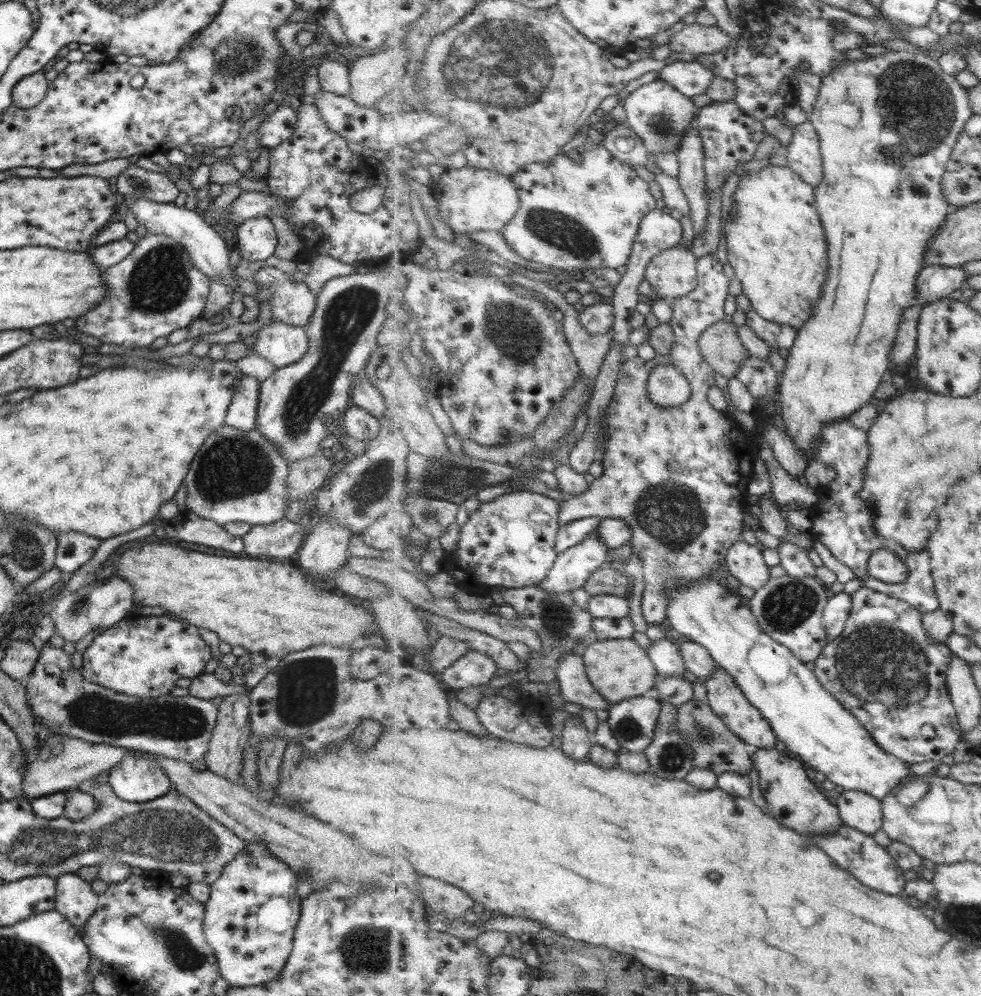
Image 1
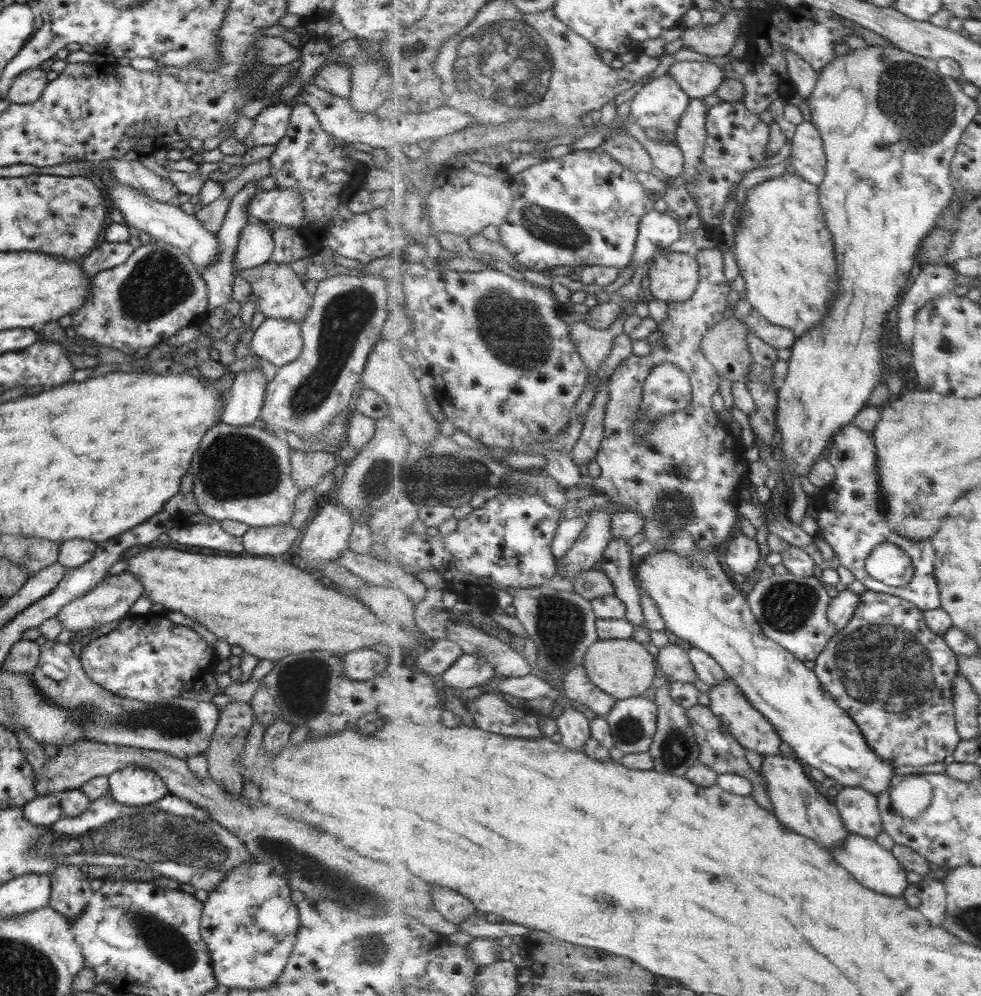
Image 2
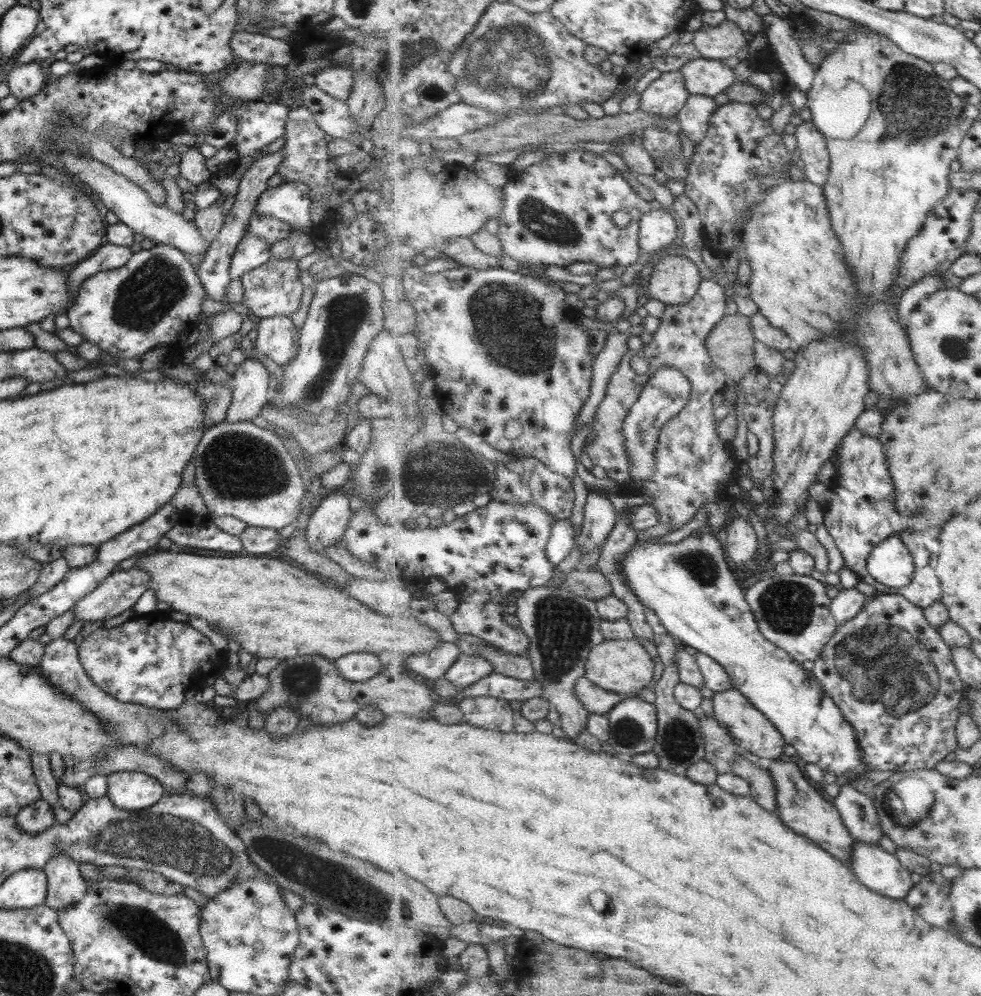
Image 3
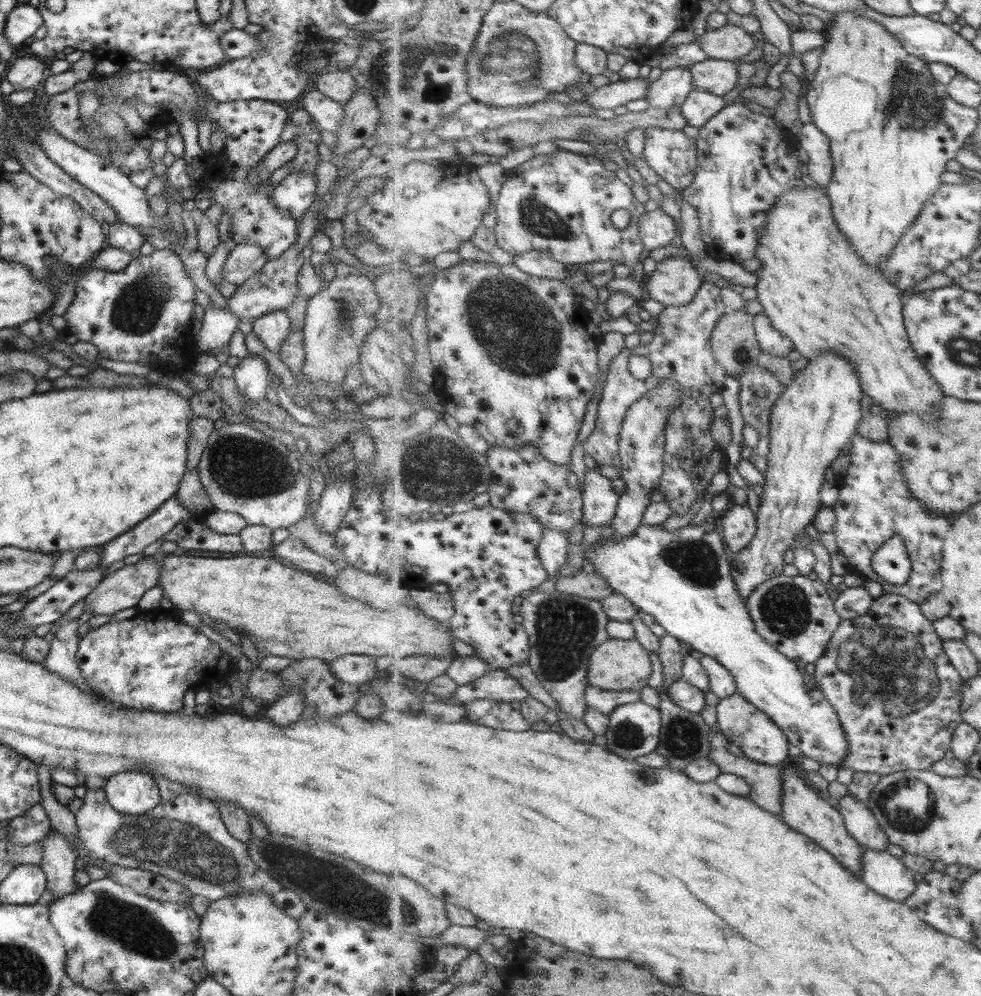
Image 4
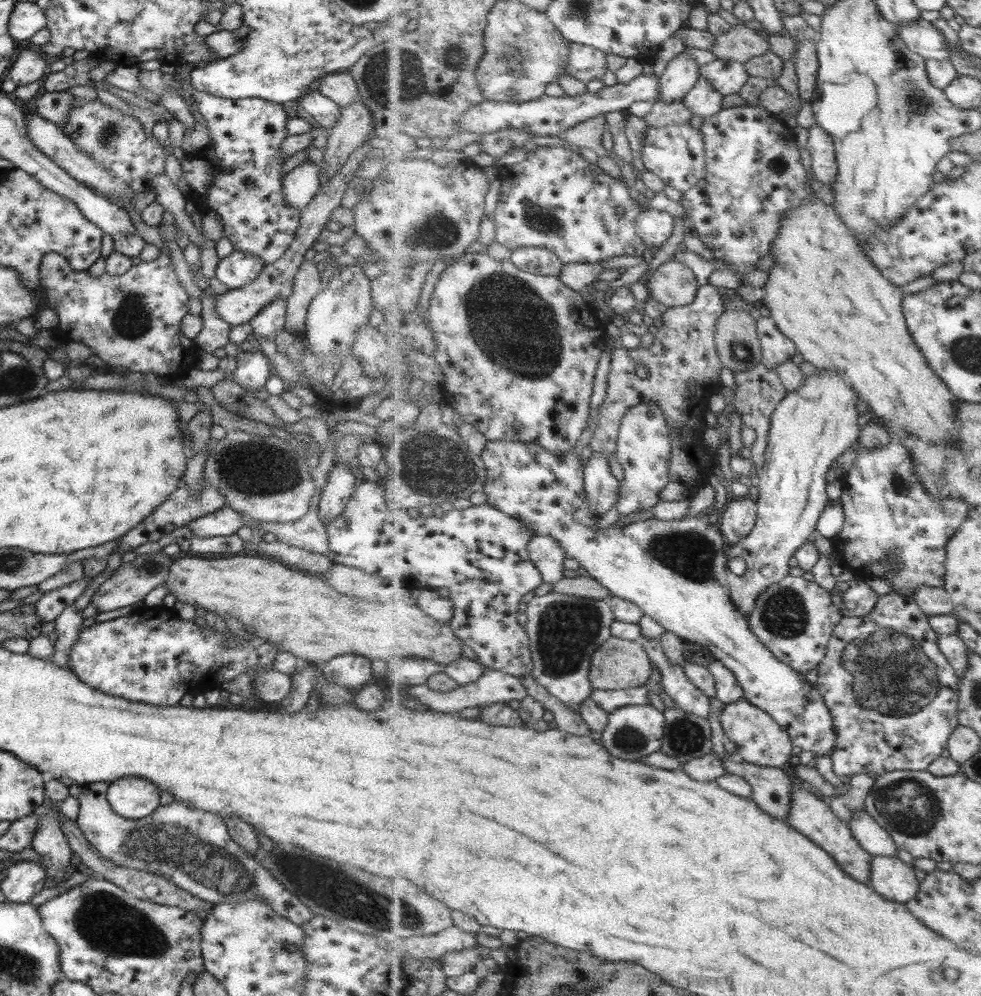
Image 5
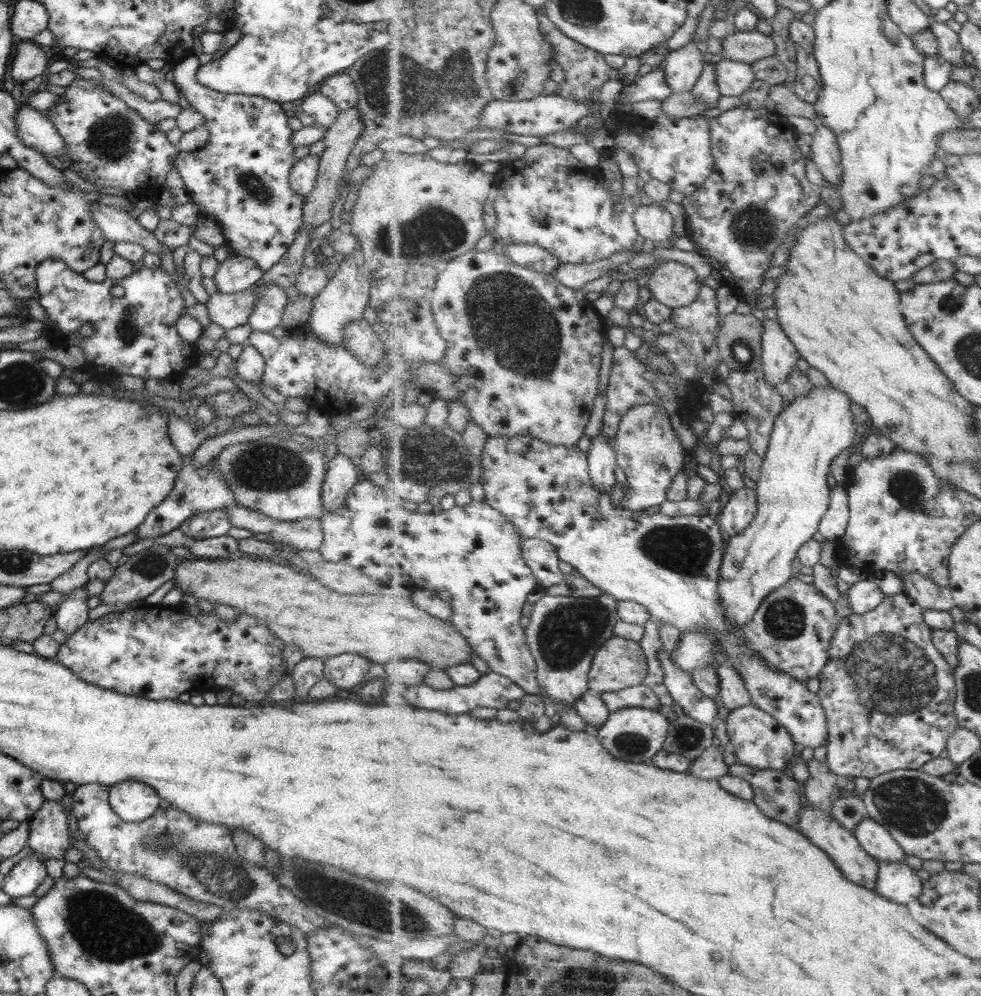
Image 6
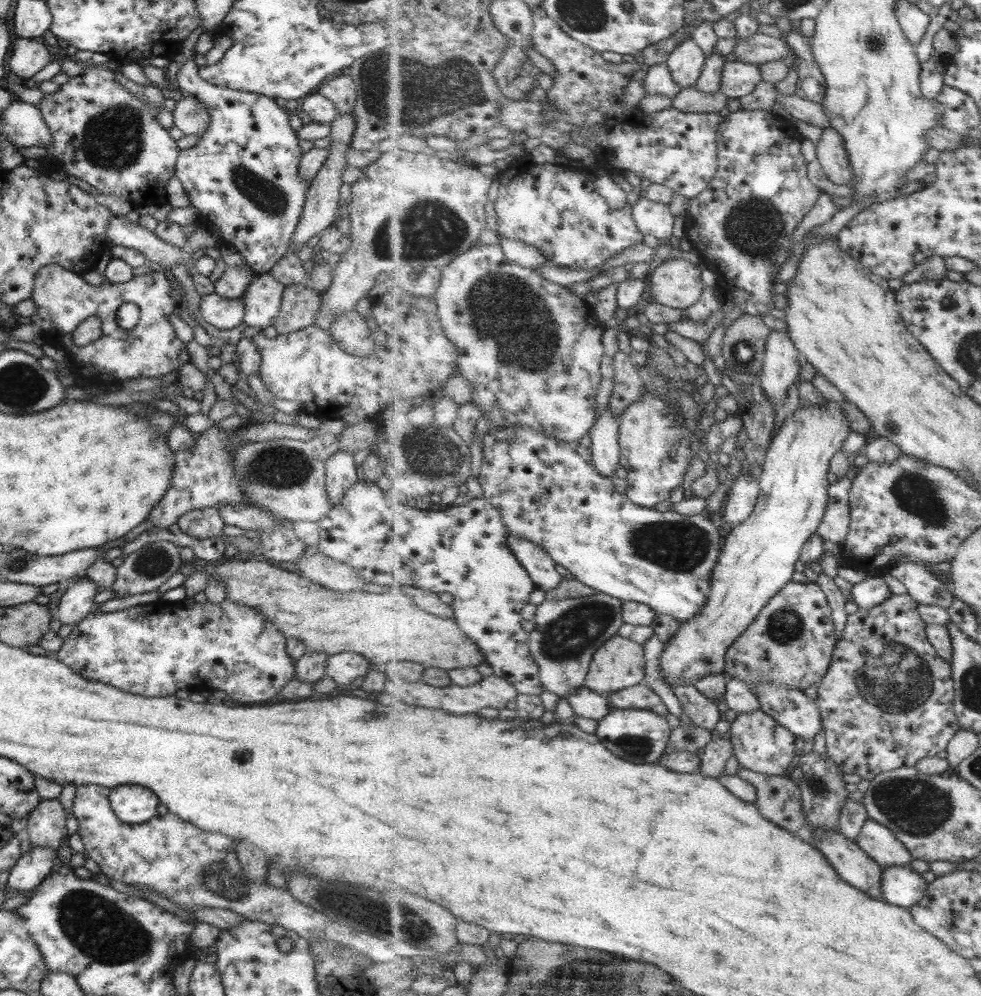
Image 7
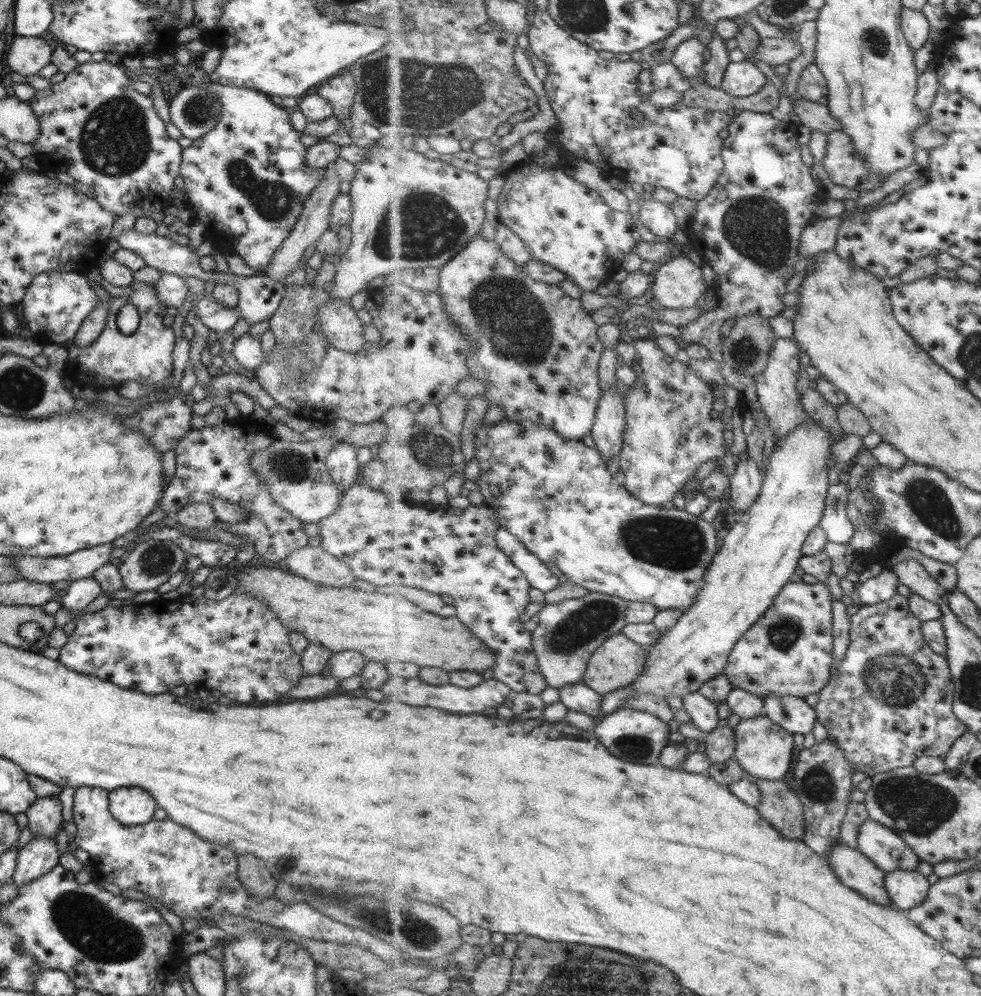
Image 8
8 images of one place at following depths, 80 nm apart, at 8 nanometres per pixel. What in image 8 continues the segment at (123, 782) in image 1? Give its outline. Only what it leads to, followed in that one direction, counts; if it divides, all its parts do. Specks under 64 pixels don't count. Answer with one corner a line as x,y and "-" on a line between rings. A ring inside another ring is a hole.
129,786
108,791
108,811
119,824
145,824
152,819
155,809
155,801
141,788

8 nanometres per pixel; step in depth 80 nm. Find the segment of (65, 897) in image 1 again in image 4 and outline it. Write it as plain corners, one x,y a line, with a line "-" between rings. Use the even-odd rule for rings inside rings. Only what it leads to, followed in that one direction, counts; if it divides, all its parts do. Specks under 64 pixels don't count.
53,827
40,842
43,850
38,866
46,878
46,889
55,894
48,903
51,904
79,888
73,884
76,854

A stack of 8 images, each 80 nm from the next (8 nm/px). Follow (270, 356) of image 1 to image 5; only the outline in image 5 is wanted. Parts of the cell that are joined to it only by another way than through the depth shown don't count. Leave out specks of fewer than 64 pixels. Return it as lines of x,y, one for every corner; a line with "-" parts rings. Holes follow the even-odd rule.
273,299
249,320
253,335
273,339
276,332
283,329
285,320
285,299

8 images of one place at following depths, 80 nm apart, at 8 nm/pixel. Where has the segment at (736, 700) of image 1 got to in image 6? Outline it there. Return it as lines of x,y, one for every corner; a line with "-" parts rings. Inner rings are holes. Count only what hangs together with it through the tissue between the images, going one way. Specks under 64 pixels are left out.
750,704
731,710
727,716
727,736
731,740
731,750
737,755
738,762
761,770
781,770
795,756
794,736
772,715

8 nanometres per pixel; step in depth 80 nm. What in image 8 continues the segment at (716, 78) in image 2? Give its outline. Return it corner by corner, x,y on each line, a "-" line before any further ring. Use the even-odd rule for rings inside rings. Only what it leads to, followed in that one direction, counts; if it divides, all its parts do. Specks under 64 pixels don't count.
753,61
730,62
726,70
722,89
738,98
749,97
760,92
768,77

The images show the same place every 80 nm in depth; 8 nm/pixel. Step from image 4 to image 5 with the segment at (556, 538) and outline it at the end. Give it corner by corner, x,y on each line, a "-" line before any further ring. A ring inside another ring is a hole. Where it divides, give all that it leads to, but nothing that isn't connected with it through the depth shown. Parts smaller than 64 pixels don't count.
535,535
528,549
535,566
544,575
544,582
553,585
568,575
563,568
567,557
564,548
552,536

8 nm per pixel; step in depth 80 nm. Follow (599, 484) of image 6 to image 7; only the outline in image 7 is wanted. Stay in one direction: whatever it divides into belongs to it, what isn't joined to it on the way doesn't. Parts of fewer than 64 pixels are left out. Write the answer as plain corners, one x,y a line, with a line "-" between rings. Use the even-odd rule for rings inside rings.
609,407
598,416
596,426
593,426
589,436
598,473
611,478
620,466
622,450
619,445
619,420

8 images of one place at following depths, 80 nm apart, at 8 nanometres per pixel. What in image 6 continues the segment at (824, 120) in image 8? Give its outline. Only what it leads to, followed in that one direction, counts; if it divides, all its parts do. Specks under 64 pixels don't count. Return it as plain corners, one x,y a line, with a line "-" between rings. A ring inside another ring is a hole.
781,84
772,85
765,106
765,108
776,110
785,117
802,116
814,122
820,118
814,103
805,102
792,91
791,87
785,87

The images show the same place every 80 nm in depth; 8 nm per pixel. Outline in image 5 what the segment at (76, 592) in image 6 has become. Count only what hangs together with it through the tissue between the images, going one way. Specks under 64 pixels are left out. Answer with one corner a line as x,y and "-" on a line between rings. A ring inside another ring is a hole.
73,603
67,605
52,620
54,631
57,634
57,641
53,644
54,651
49,662
61,668
68,668
68,650
73,646
73,642
77,640
78,632
83,628
81,611
75,608

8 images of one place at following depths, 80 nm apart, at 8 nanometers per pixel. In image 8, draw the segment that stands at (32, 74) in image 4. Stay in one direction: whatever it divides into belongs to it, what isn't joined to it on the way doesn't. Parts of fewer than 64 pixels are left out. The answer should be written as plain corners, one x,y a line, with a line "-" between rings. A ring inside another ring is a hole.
14,37
6,54
7,66
19,80
35,74
51,62
52,49
40,37

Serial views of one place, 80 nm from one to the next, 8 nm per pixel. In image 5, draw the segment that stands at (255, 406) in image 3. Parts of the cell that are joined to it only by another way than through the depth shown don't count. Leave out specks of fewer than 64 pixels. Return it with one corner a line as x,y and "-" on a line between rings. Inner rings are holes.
250,349
236,356
236,368
233,380
247,392
255,392
264,387
269,377
269,362
263,357
262,352

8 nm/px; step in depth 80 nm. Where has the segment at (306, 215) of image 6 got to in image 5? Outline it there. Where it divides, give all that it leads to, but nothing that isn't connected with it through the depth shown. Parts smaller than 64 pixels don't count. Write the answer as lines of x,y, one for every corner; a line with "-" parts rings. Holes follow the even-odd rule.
357,99
340,109
340,115
333,128
328,131
323,152
323,172
321,183
337,175
345,165
348,156
366,139
372,127
372,114

